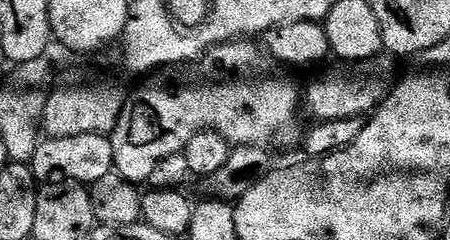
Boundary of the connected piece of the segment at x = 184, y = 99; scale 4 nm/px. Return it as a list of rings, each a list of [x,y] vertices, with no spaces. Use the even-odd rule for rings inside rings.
[[[232,40],[230,42],[220,42],[213,49],[208,50],[202,58],[198,59],[194,64],[188,65],[175,78],[175,82],[147,82],[140,90],[135,90],[132,94],[126,95],[123,111],[117,120],[117,128],[109,135],[113,144],[113,156],[115,157],[114,173],[120,174],[127,182],[136,184],[146,184],[149,180],[149,172],[153,172],[153,168],[157,168],[157,164],[165,156],[173,156],[174,154],[183,153],[184,148],[189,144],[189,140],[193,140],[195,134],[199,134],[203,130],[212,130],[220,134],[226,142],[230,142],[232,147],[236,146],[263,146],[271,144],[267,142],[276,142],[279,146],[291,146],[300,141],[301,130],[299,134],[299,110],[301,114],[301,90],[298,90],[293,83],[287,78],[282,78],[279,74],[266,74],[263,69],[266,68],[268,59],[265,57],[264,51],[254,46],[251,40]]]

